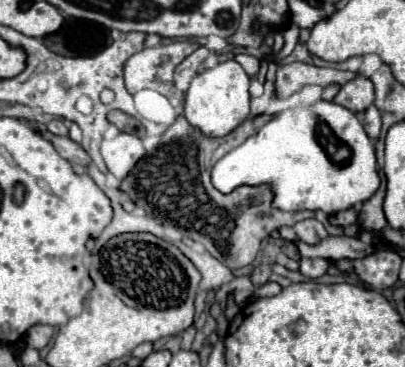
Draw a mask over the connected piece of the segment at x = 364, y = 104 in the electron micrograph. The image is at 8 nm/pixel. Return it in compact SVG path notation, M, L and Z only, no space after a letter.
M359 73L353 81L349 81L341 87L341 91L337 93L337 97L333 101L337 101L339 105L345 105L353 113L365 111L375 101L375 91L373 91L371 79L363 73Z

